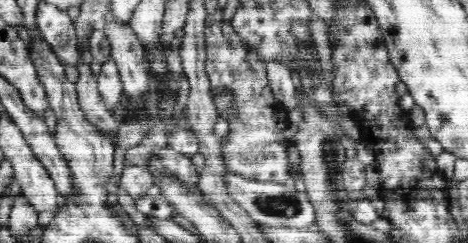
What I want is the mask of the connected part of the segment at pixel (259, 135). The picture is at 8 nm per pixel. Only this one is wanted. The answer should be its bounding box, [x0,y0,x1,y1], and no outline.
[204,23,292,183]

